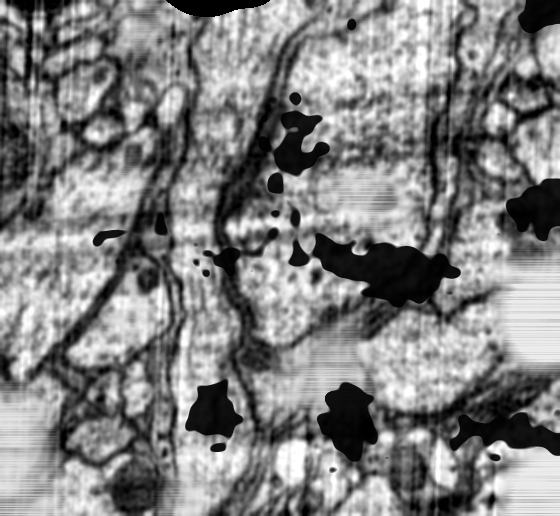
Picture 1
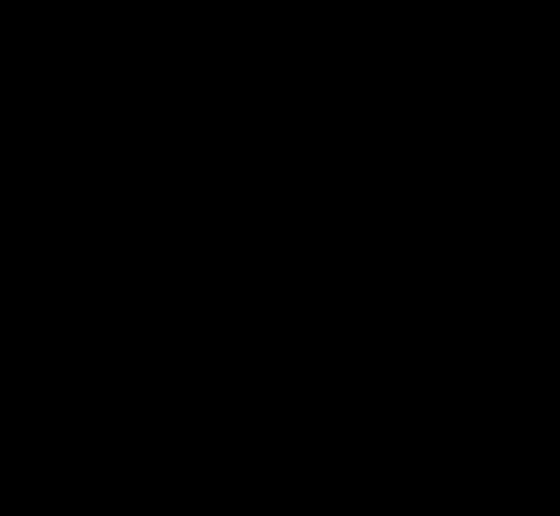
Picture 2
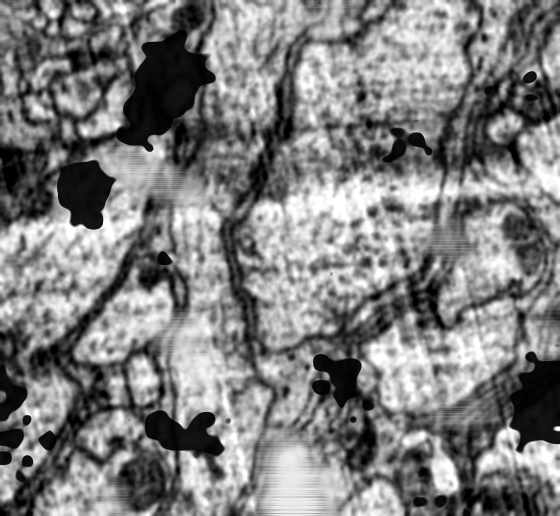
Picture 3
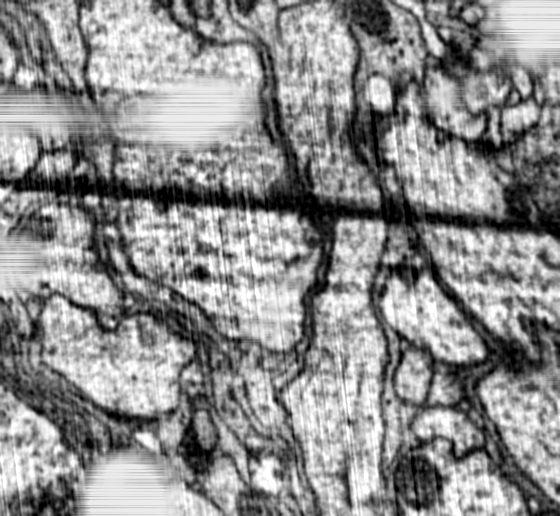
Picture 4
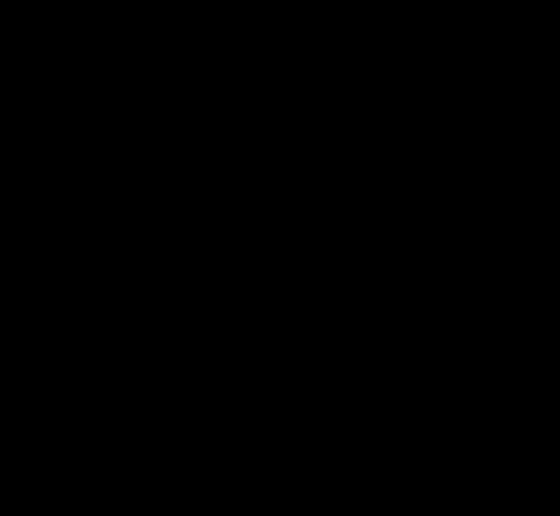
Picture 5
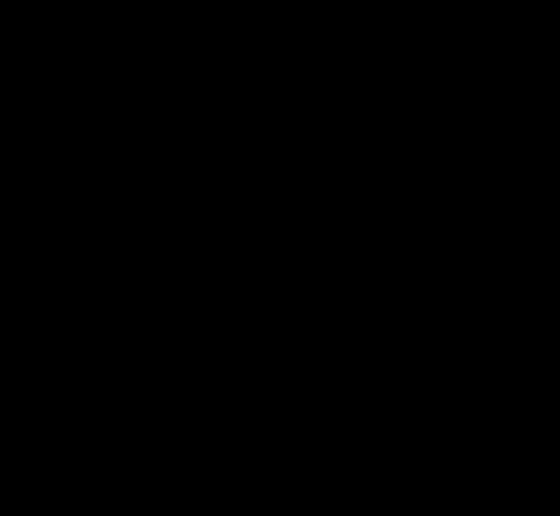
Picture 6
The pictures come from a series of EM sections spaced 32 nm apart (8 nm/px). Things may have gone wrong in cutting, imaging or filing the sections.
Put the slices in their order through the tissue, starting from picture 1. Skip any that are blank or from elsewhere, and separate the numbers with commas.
1, 3, 4

